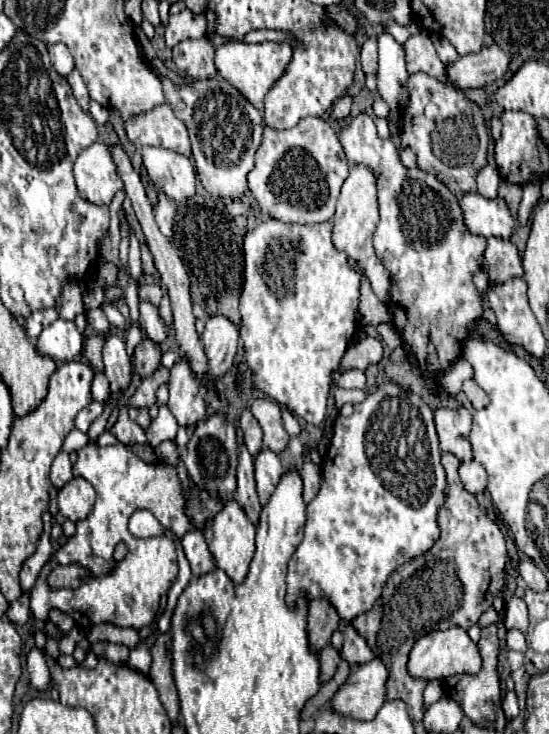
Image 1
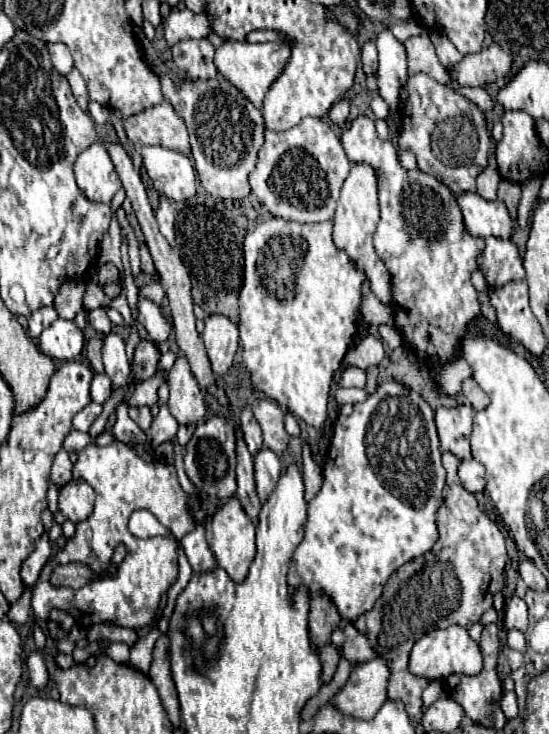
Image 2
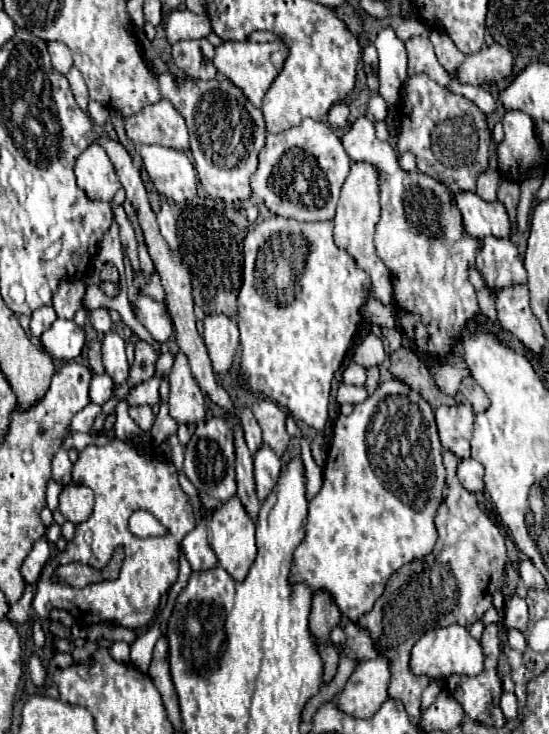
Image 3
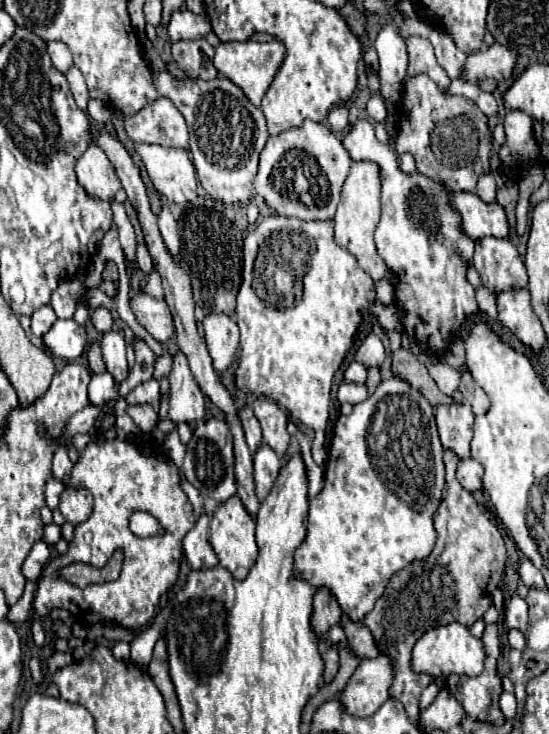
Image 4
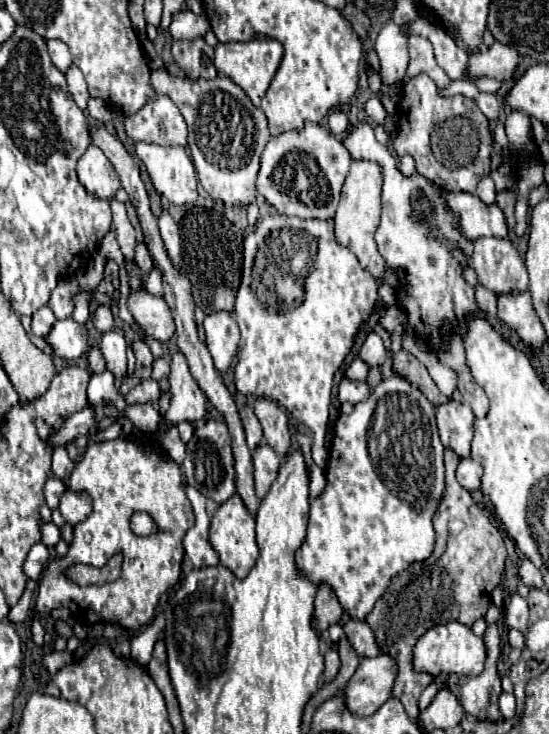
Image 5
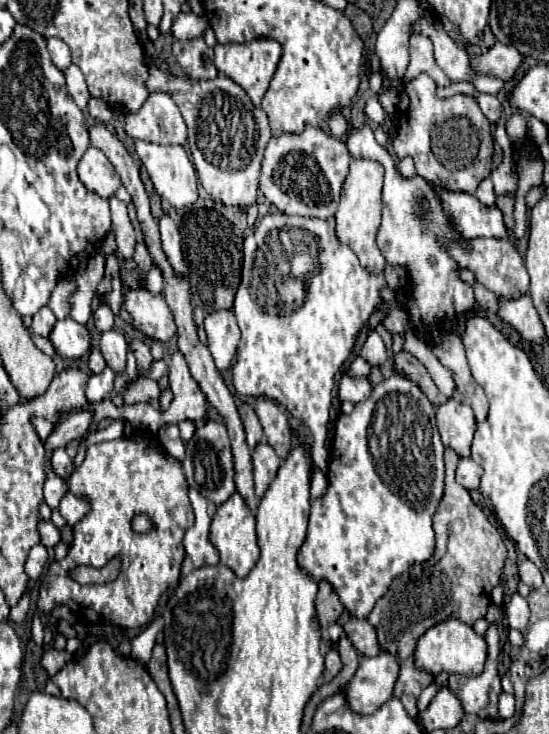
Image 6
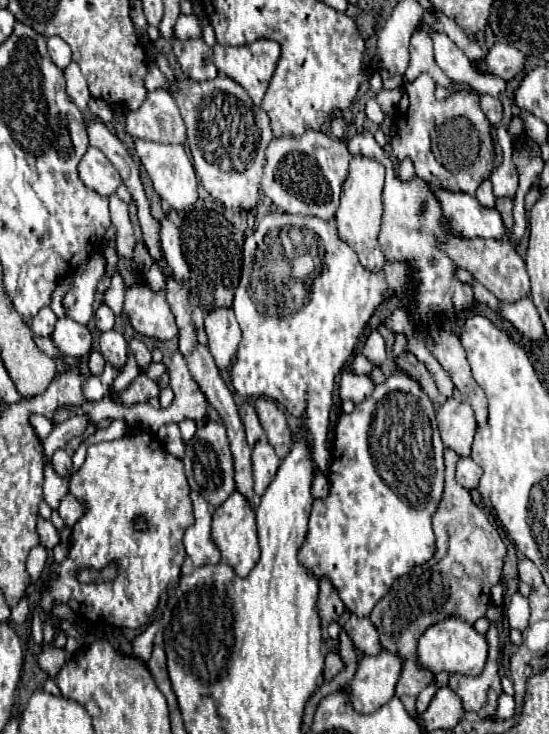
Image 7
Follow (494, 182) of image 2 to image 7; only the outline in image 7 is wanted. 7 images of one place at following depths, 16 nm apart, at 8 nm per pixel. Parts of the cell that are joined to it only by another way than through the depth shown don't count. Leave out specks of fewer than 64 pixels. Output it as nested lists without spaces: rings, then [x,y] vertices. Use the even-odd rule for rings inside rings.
[[[484,180],[482,184],[480,184],[480,188],[476,190],[476,198],[480,200],[480,204],[482,206],[486,206],[486,208],[492,208],[494,206],[494,192],[492,192],[492,182],[490,180]]]

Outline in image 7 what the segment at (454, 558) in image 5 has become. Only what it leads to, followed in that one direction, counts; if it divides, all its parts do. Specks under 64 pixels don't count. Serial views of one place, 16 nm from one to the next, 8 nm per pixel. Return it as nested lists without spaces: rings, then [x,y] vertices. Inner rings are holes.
[[[450,448],[444,450],[446,462],[446,486],[440,506],[434,514],[434,532],[436,532],[436,552],[432,560],[420,566],[420,572],[412,570],[404,574],[390,592],[376,604],[370,614],[370,622],[380,632],[380,644],[392,654],[400,654],[402,672],[396,684],[394,694],[402,700],[404,708],[412,718],[416,718],[416,698],[418,694],[434,682],[434,674],[416,666],[416,644],[418,638],[436,622],[444,618],[462,618],[468,624],[474,624],[482,618],[490,604],[490,588],[500,582],[502,566],[506,558],[506,546],[498,530],[490,524],[486,514],[472,502],[466,488],[454,480],[454,470],[458,454]],[[424,586],[424,588],[422,588]],[[384,602],[384,606],[382,606]],[[404,606],[404,608],[402,608]],[[402,608],[402,610],[400,610]],[[404,614],[404,616],[400,616]]]

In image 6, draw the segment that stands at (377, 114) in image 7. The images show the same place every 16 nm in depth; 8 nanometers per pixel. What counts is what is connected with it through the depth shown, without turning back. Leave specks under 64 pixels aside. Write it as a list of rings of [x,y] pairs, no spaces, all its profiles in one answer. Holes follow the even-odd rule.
[[[372,96],[368,102],[366,102],[366,114],[370,120],[374,120],[376,124],[382,124],[384,118],[386,118],[386,112],[382,108],[382,104],[378,102],[378,96]]]

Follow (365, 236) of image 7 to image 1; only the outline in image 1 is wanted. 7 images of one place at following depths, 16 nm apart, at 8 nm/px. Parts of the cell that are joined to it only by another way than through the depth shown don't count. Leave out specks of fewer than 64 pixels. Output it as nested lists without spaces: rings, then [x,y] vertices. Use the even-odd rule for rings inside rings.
[[[352,166],[350,174],[340,190],[338,196],[338,204],[336,204],[336,214],[332,218],[334,228],[332,228],[332,244],[346,252],[356,266],[368,276],[374,294],[378,296],[378,300],[382,304],[390,302],[390,276],[386,272],[386,268],[380,264],[374,248],[372,248],[372,234],[376,230],[378,224],[378,202],[376,202],[376,178],[372,174],[372,170],[368,170],[366,166]]]

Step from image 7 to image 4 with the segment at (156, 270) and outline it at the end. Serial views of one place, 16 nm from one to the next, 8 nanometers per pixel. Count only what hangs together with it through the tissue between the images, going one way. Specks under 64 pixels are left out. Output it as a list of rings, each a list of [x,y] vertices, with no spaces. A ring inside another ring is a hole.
[[[154,270],[146,282],[146,286],[142,288],[144,294],[156,298],[156,300],[162,300],[164,298],[164,290],[162,290],[162,280],[160,280],[160,274]]]

